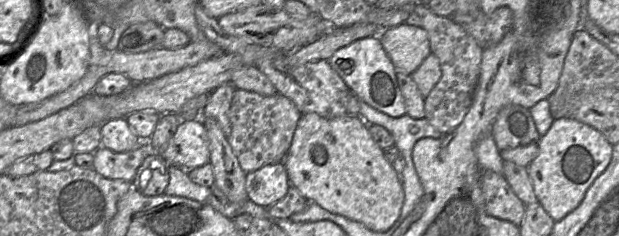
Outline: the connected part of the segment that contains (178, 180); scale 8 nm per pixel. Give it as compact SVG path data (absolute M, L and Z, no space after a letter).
M171 165L170 181L164 192L166 195L184 197L200 203L205 203L208 197L214 194L220 201L226 201L226 195L216 186L212 189L194 183L188 176L188 171Z

